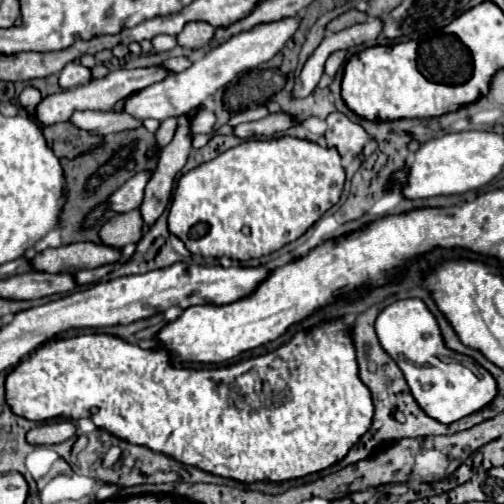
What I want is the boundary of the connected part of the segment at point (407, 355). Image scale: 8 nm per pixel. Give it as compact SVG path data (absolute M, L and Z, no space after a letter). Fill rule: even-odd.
M420 298L398 300L386 306L376 318L380 346L402 370L418 406L434 420L452 424L466 418L496 398L496 380L476 360L452 352L444 346L436 318Z

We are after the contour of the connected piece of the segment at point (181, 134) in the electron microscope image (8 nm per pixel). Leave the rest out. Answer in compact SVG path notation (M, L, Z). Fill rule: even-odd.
M198 108L180 116L172 142L160 150L158 166L152 172L152 178L148 180L148 186L144 192L144 202L140 206L142 218L148 226L152 226L158 220L158 216L164 212L164 208L168 204L166 198L170 200L170 194L172 194L174 178L186 164L186 158L192 150L192 134L188 134L188 126L196 114L198 114Z

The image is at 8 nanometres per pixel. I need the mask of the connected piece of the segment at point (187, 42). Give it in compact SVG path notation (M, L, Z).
M188 22L176 40L184 48L204 48L214 38L214 32L216 28L208 22Z

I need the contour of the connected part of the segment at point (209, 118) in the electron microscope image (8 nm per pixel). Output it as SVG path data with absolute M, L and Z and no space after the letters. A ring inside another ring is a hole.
M202 110L192 122L192 134L210 134L216 124L214 110Z

